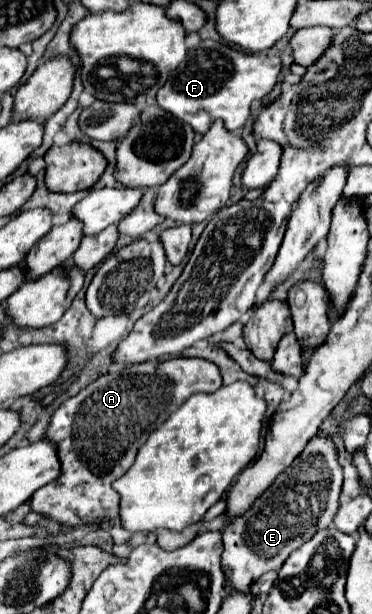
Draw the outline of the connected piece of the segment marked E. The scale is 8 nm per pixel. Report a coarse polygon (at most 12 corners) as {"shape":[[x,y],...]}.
{"shape":[[318,432],[222,530],[228,590],[248,592],[326,528],[342,466]]}

